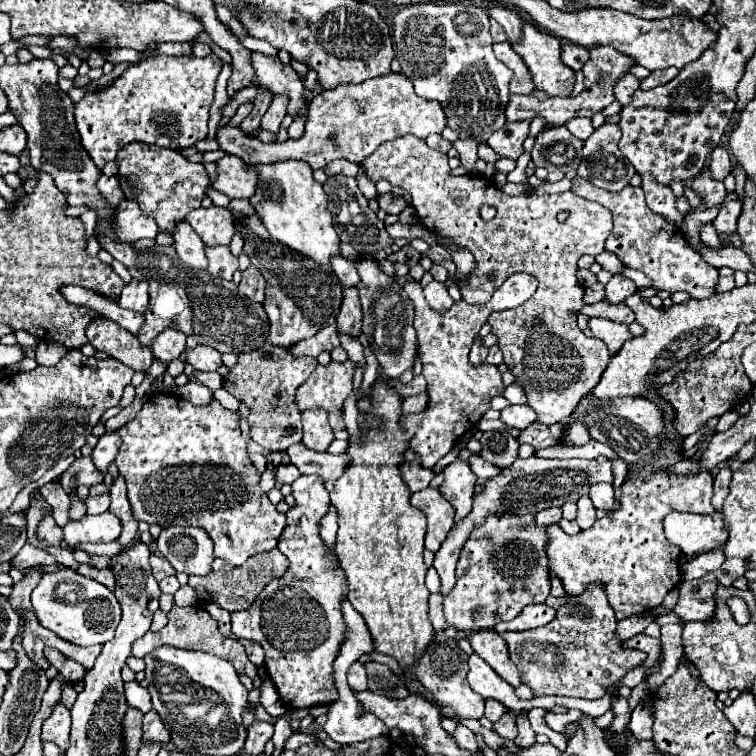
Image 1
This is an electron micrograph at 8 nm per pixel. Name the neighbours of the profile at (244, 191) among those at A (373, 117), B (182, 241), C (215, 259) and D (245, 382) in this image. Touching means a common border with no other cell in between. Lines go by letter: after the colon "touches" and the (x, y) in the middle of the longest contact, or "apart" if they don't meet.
A: touches (240, 157)
B: apart
C: apart
D: apart

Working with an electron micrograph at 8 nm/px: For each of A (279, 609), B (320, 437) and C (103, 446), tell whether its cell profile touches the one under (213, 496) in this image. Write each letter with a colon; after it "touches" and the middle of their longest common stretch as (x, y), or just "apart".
A: touches (282, 531)
B: apart
C: touches (119, 446)

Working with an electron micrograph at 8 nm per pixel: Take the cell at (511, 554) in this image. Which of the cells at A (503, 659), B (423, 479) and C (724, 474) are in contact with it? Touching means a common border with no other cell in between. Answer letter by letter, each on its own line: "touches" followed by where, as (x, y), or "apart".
A: touches (479, 628)
B: apart
C: apart

